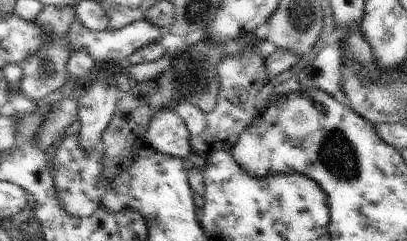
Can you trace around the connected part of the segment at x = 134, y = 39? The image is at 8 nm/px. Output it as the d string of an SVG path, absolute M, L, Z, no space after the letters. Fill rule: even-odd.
M79 20L72 23L71 29L68 31L68 42L72 47L72 51L82 50L83 48L93 56L97 65L102 65L103 62L114 61L124 64L125 60L137 50L144 48L149 44L161 44L161 38L169 35L169 30L166 27L157 26L147 20L139 20L121 28L117 31L109 29L100 32L88 30Z

